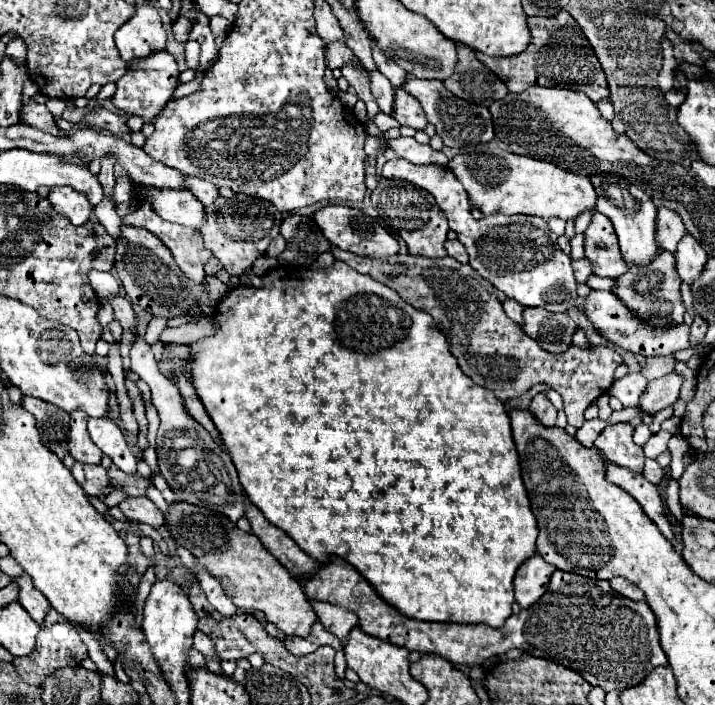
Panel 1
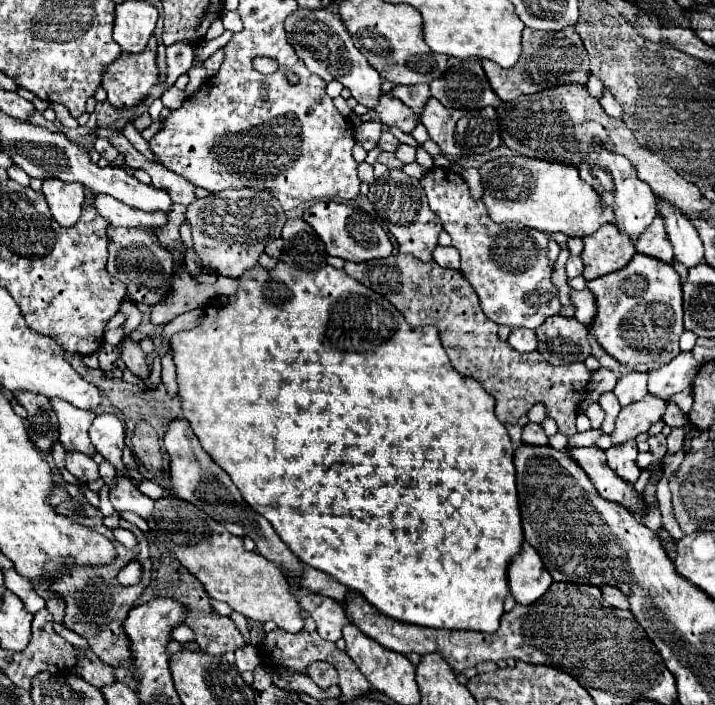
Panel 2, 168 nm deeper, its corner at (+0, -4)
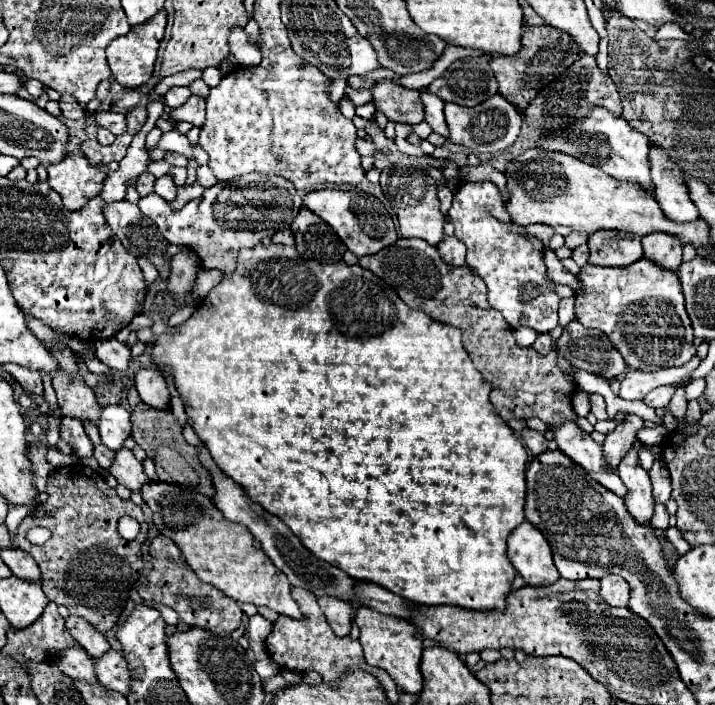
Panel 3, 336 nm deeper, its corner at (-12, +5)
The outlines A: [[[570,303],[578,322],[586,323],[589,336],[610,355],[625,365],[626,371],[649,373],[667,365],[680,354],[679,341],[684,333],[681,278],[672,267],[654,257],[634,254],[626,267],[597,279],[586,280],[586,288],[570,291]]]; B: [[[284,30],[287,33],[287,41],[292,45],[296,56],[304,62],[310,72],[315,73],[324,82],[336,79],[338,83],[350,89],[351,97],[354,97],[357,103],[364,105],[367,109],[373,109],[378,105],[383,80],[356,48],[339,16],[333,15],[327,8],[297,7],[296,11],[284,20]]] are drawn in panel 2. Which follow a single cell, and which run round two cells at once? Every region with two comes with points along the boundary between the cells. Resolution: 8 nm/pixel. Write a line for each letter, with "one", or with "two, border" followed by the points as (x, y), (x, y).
A: two, border (587, 287), (595, 301), (594, 317), (588, 325)
B: one

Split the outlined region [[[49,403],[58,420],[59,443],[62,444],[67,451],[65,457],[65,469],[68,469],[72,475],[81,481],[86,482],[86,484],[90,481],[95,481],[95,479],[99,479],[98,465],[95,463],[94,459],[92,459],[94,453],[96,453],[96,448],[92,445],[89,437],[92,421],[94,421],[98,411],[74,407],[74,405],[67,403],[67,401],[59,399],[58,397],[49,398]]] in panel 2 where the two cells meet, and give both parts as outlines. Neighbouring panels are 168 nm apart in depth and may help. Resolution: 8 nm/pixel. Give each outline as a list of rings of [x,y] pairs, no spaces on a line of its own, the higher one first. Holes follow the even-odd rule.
[[[49,398],[59,426],[59,443],[67,452],[79,452],[93,457],[96,448],[91,443],[89,430],[98,411],[74,407],[64,399]]]
[[[67,452],[65,457],[65,469],[86,484],[99,479],[98,465],[93,457],[88,457],[84,453]]]

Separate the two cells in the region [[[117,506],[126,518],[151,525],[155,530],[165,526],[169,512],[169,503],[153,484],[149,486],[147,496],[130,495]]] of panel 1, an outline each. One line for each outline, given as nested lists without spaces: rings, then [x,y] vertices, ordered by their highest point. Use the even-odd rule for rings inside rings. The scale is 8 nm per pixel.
[[[153,484],[148,488],[147,497],[156,504],[156,507],[158,507],[163,516],[166,517],[169,512],[169,503],[165,501],[164,497],[162,497],[162,493],[160,493]]]
[[[130,495],[117,506],[126,518],[132,521],[151,525],[155,530],[165,526],[166,517],[147,496]]]

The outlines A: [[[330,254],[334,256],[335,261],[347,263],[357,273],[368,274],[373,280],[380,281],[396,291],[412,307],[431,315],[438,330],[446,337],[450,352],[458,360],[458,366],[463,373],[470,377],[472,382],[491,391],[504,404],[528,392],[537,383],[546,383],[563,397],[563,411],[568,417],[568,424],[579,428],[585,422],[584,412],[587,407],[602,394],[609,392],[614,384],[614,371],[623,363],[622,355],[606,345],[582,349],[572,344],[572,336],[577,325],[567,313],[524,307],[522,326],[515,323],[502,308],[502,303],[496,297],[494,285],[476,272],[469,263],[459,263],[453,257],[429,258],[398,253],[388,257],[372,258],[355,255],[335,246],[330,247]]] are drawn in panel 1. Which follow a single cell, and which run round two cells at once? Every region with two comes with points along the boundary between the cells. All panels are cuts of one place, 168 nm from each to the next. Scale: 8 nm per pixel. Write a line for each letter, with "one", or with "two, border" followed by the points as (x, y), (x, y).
A: two, border (520, 327), (539, 346), (550, 352), (561, 352), (571, 344)

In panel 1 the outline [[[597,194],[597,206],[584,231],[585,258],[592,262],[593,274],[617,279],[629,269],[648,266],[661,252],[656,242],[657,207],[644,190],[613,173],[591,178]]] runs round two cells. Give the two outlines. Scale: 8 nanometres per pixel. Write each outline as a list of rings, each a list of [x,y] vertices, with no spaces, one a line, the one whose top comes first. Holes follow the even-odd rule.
[[[600,173],[591,178],[597,194],[596,209],[612,221],[622,258],[629,269],[648,266],[661,252],[656,242],[657,207],[644,190],[613,173]]]
[[[593,210],[590,224],[584,231],[585,258],[592,262],[593,274],[617,279],[629,271],[622,258],[616,233],[608,216]]]

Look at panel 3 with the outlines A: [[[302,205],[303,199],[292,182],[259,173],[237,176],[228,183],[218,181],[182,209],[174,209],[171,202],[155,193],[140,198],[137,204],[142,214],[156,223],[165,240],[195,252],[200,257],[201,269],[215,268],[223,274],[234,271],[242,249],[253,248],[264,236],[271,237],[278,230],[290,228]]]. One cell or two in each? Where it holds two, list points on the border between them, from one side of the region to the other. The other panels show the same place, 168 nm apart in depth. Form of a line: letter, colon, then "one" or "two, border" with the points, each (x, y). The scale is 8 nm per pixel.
A: one

